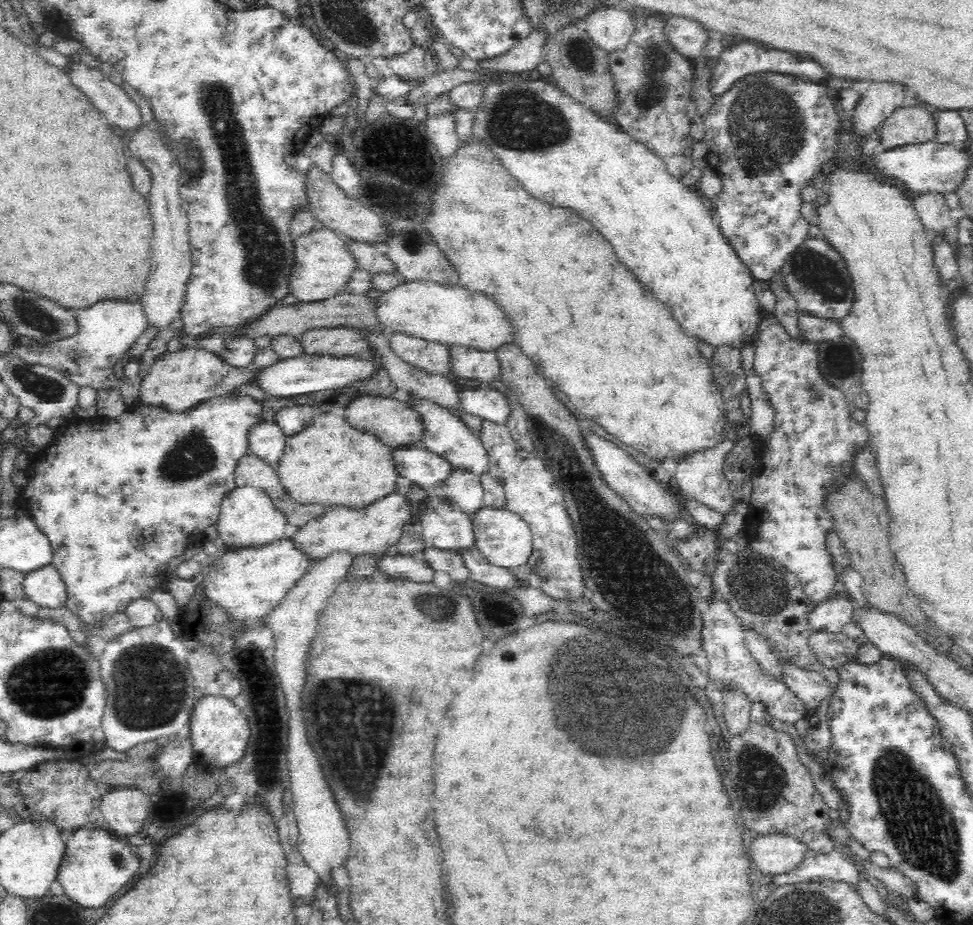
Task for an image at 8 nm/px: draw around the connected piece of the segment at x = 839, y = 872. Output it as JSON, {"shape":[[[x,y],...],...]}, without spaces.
{"shape":[[[808,844],[802,862],[790,872],[772,876],[773,884],[798,884],[810,880],[842,880],[853,886],[858,884],[862,876],[857,860],[851,855],[845,855],[838,850],[828,854],[814,851]]]}

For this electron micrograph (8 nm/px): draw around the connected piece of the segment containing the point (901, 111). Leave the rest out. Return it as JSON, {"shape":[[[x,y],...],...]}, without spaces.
{"shape":[[[918,102],[897,108],[878,129],[880,142],[886,150],[907,144],[936,139],[934,110]]]}

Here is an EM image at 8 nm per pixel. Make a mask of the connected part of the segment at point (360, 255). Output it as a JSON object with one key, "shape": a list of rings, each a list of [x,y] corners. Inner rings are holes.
{"shape":[[[348,239],[348,247],[351,248],[352,253],[358,259],[360,269],[367,270],[372,274],[398,275],[398,266],[386,255],[385,250],[381,247],[358,242],[354,239]]]}

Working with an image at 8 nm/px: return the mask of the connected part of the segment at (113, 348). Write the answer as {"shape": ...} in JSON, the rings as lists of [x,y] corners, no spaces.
{"shape":[[[102,300],[102,302],[81,310],[76,316],[78,332],[74,336],[62,338],[50,344],[41,343],[38,346],[20,346],[12,344],[5,352],[19,356],[23,361],[44,365],[61,372],[72,382],[83,386],[90,386],[96,390],[120,387],[121,382],[114,374],[114,364],[129,353],[132,344],[147,328],[146,319],[138,302],[116,302]]]}

